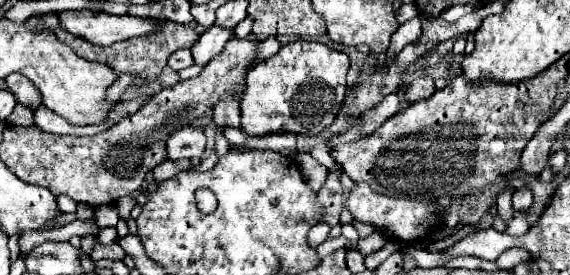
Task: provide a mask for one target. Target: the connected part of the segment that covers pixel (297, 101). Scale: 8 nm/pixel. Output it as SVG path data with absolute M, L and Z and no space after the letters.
M297 40L281 46L277 54L259 62L255 68L247 72L245 90L241 94L241 128L251 136L263 136L273 132L293 132L293 134L319 134L327 126L333 124L347 92L347 70L349 70L349 56L345 52L331 50L325 44Z

